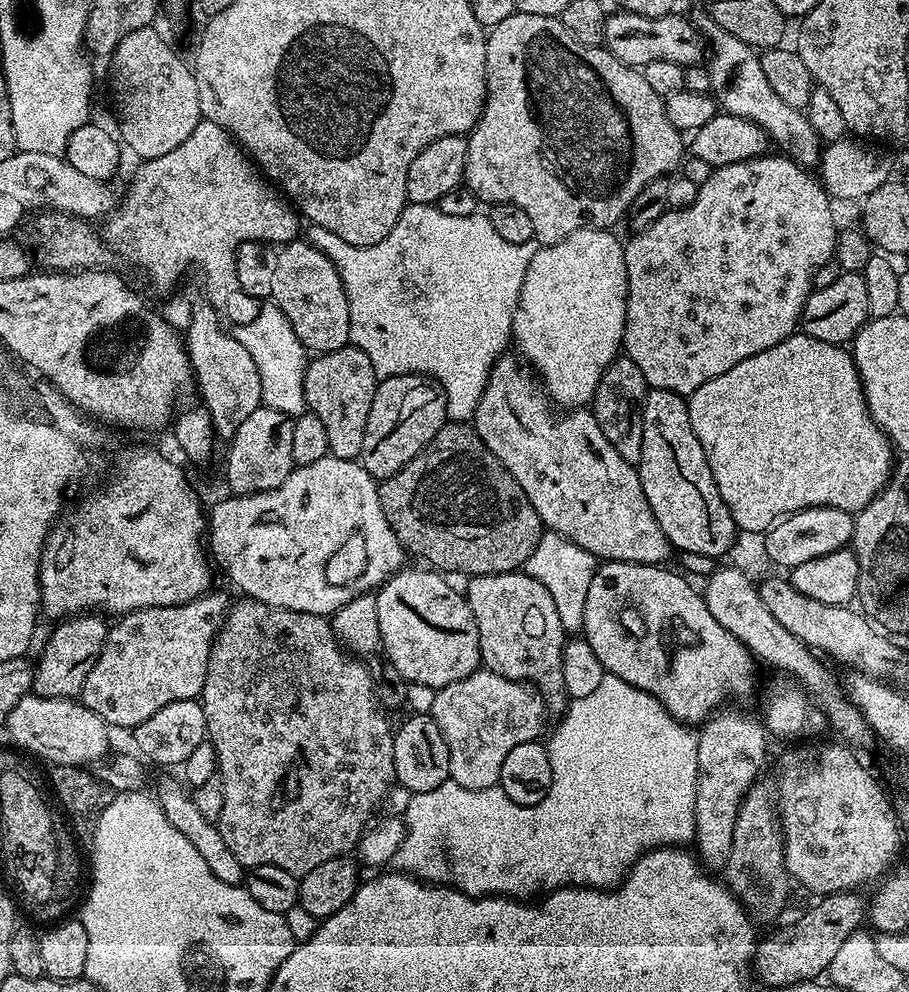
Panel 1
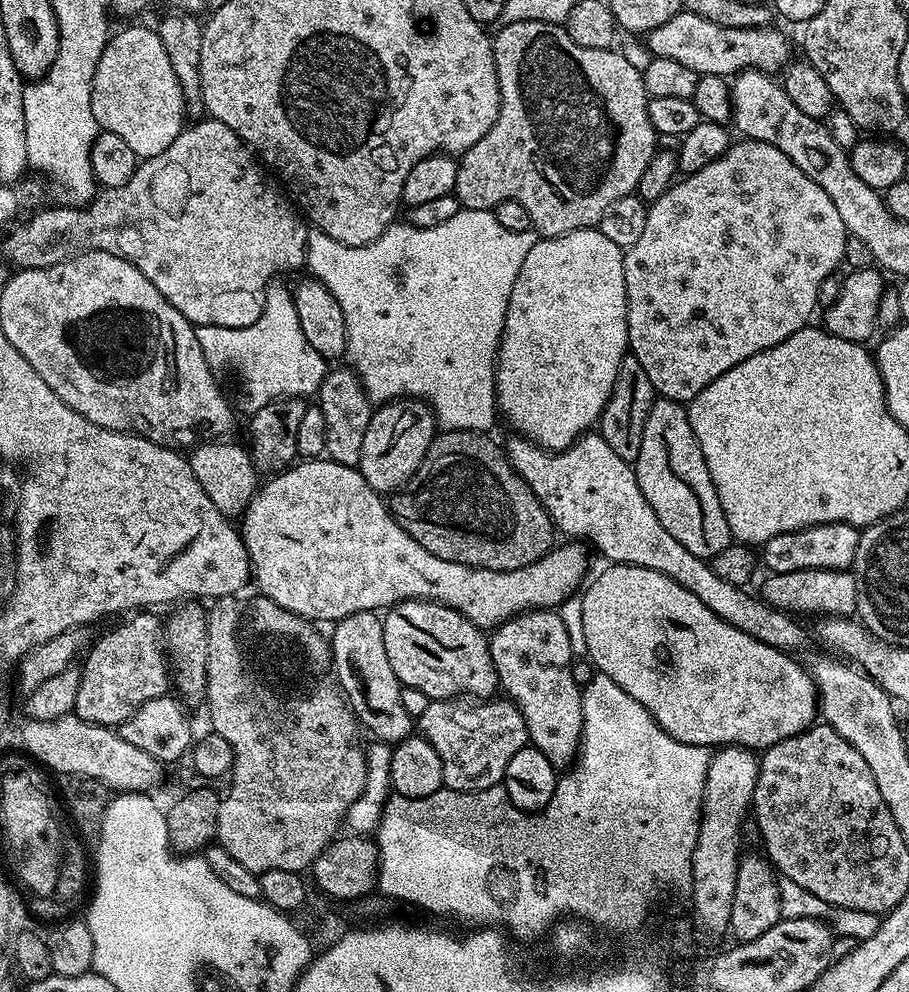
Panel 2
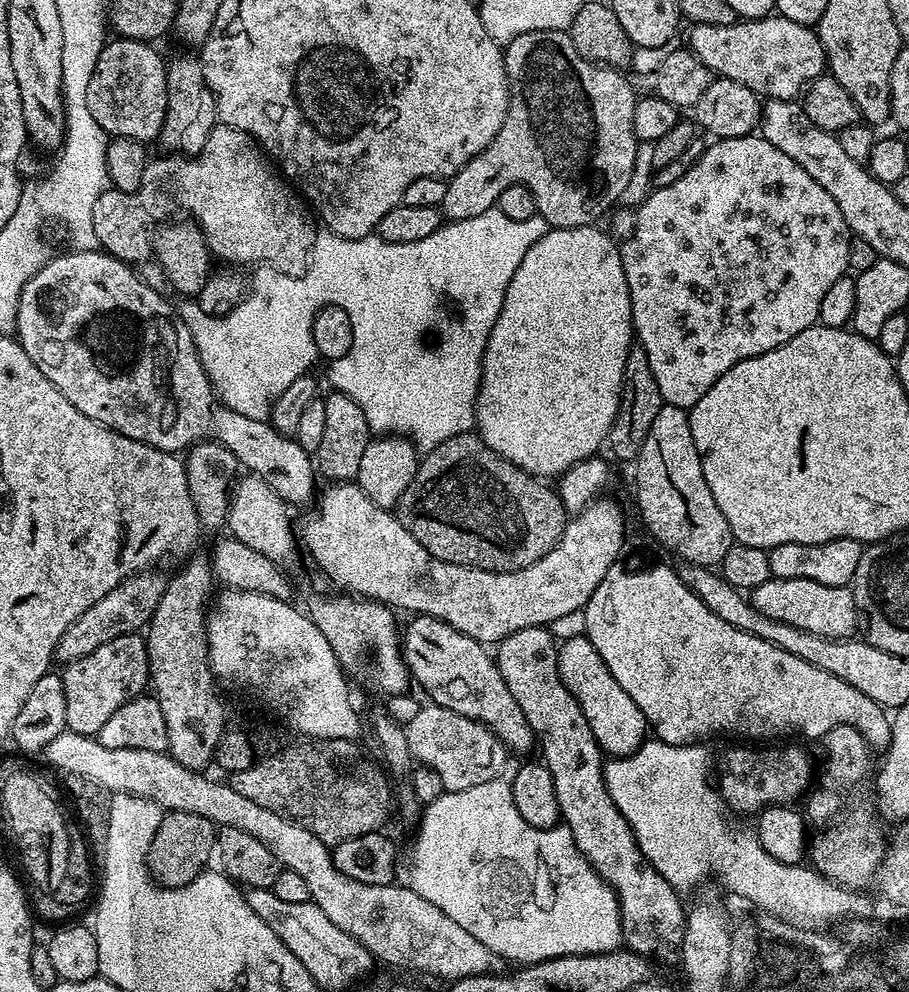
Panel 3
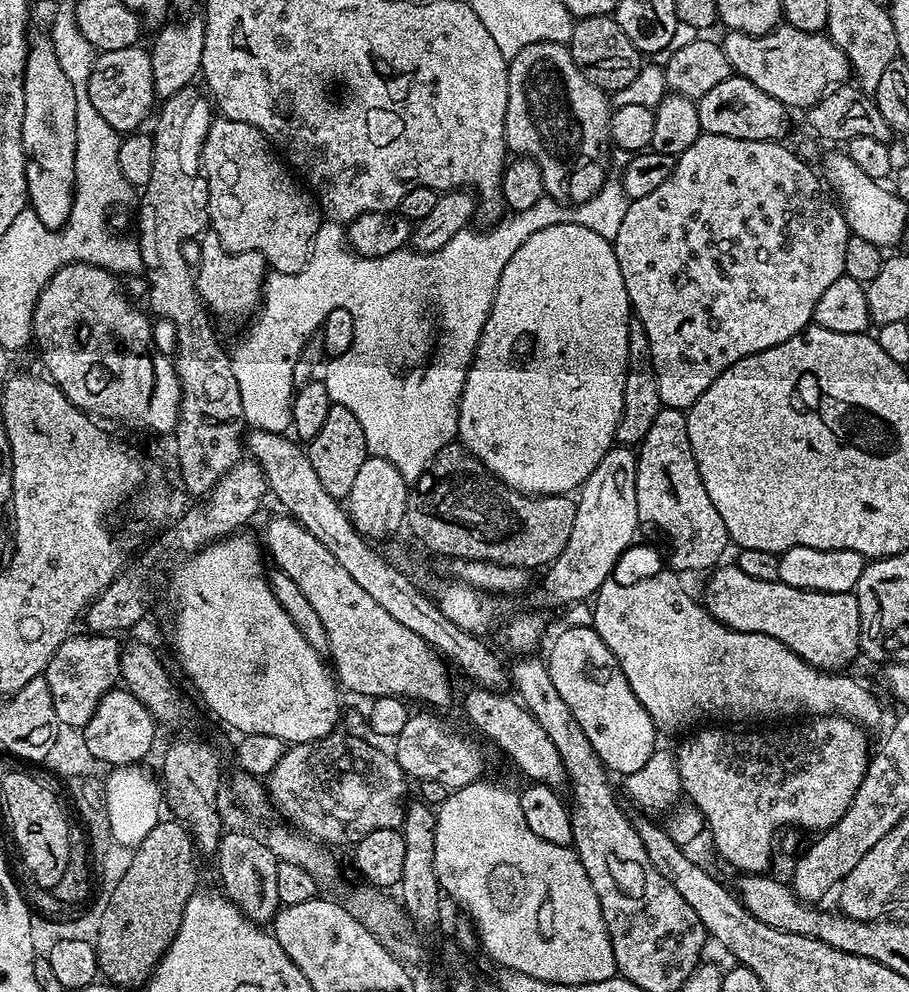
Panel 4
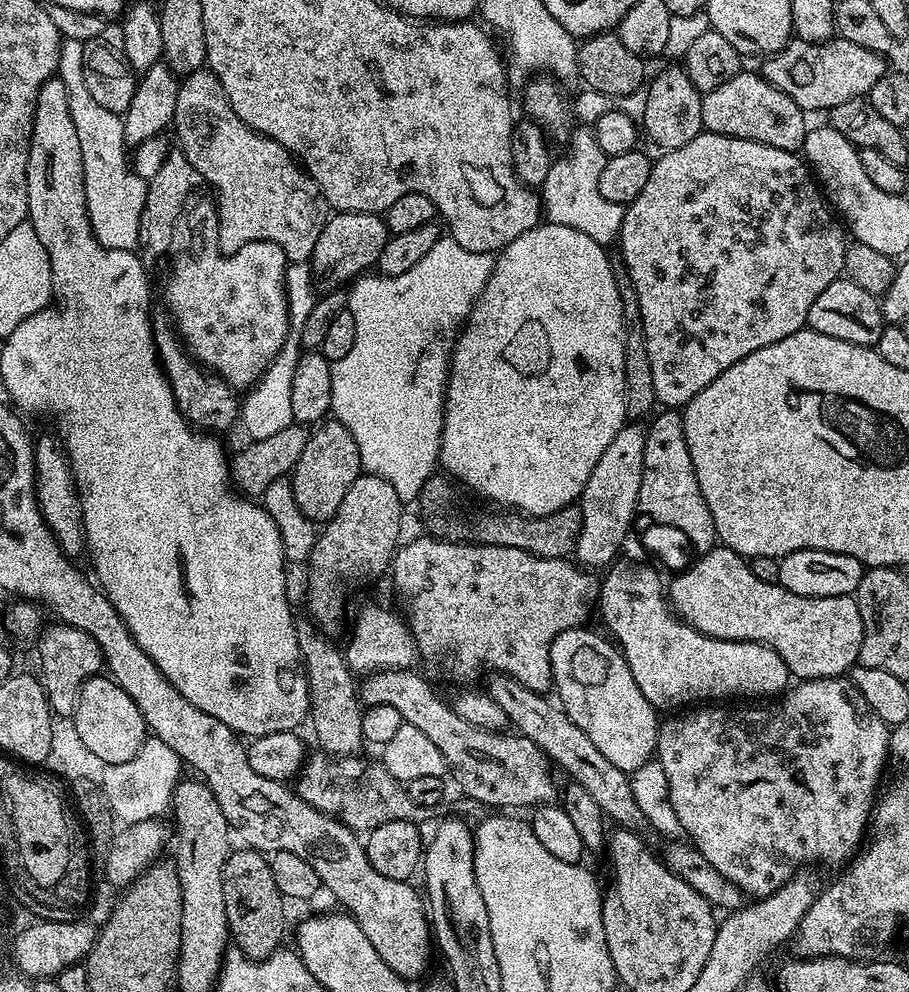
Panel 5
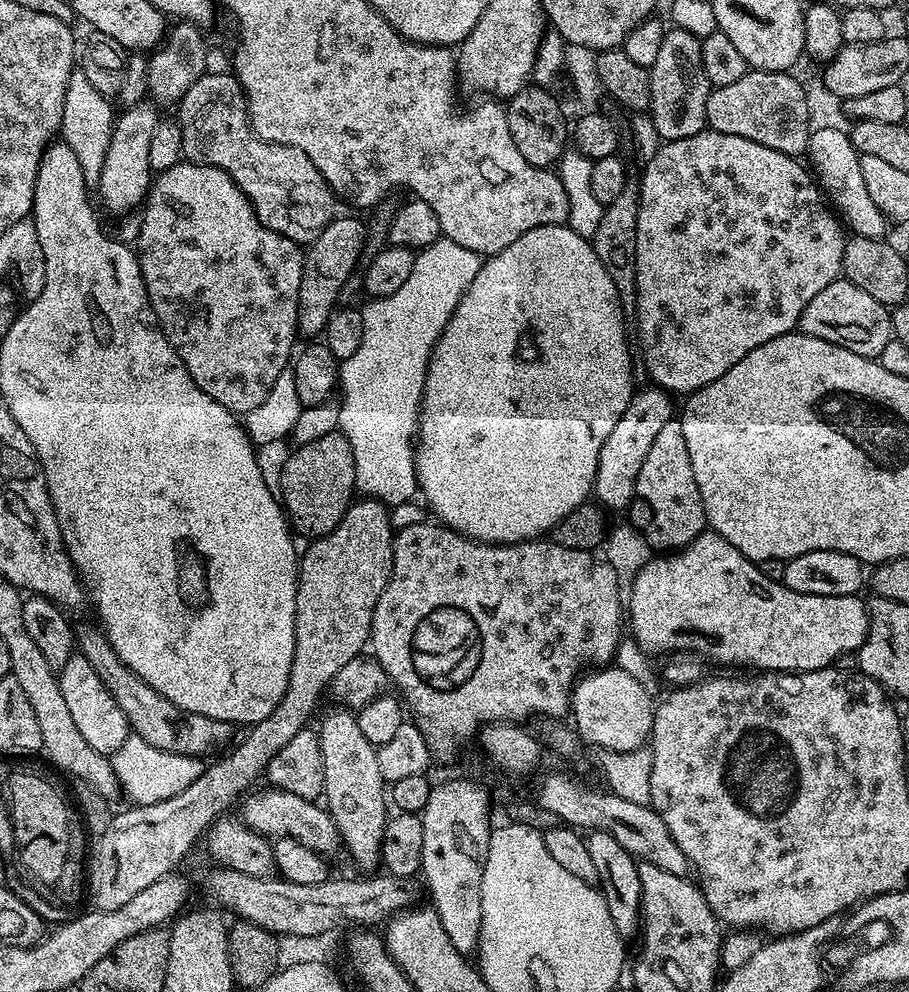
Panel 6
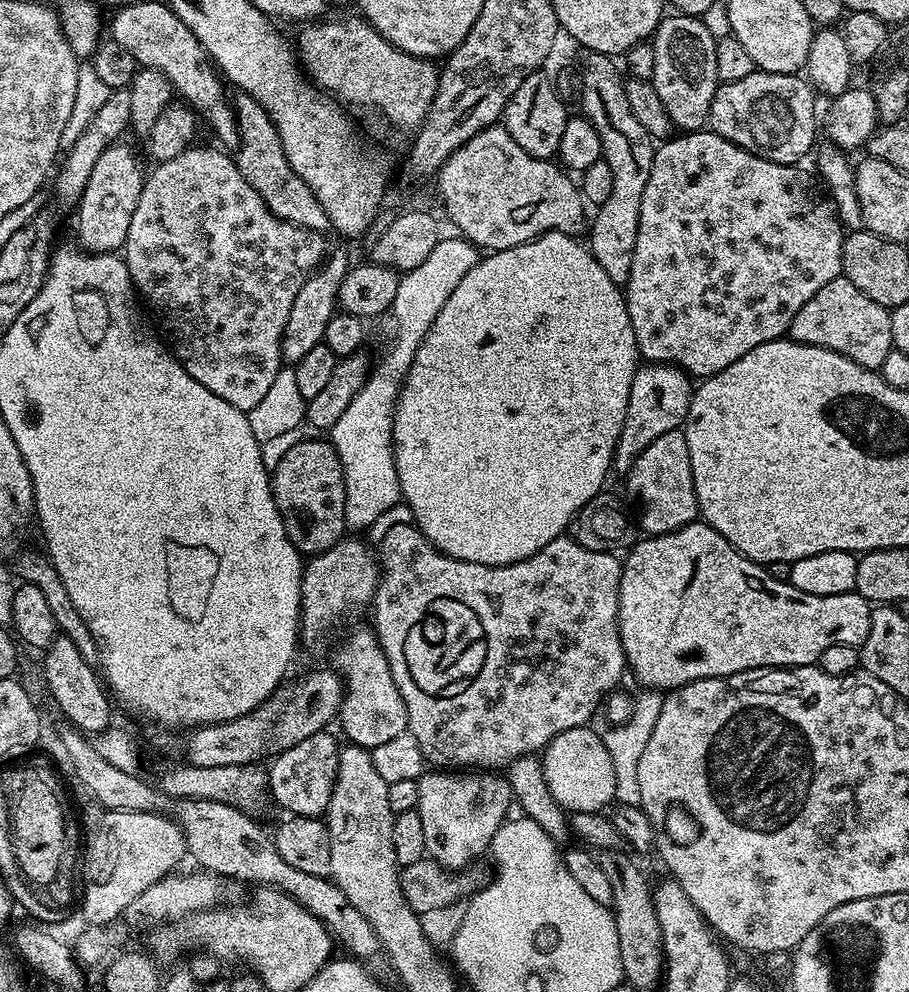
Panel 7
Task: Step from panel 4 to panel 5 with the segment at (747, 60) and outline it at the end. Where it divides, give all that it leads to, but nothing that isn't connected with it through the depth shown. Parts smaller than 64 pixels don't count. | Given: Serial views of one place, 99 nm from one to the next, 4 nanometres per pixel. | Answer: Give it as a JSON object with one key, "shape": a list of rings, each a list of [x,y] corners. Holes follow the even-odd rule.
{"shape":[[[793,38],[765,60],[768,61],[762,69],[764,79],[794,98],[794,102],[798,102],[798,106],[808,114],[819,108],[830,110],[855,96],[867,97],[874,82],[878,82],[886,71],[885,57],[881,53],[839,38],[823,40],[821,44]]]}

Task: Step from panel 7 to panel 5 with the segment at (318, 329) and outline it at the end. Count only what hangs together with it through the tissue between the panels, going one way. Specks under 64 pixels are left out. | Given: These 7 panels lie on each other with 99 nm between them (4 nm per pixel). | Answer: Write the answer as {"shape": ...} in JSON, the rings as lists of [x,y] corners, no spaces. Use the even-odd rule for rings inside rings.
{"shape":[[[336,212],[329,215],[322,234],[312,251],[310,268],[328,286],[344,286],[356,280],[361,274],[375,269],[389,238],[388,225],[383,215],[375,212]]]}

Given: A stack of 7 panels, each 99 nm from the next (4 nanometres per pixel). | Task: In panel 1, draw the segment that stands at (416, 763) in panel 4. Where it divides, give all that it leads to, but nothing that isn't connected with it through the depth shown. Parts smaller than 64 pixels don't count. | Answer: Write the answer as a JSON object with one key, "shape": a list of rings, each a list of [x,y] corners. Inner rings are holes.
{"shape":[[[478,670],[439,689],[430,715],[450,750],[450,779],[466,790],[486,790],[499,785],[506,754],[514,746],[539,737],[546,705],[531,684]]]}

